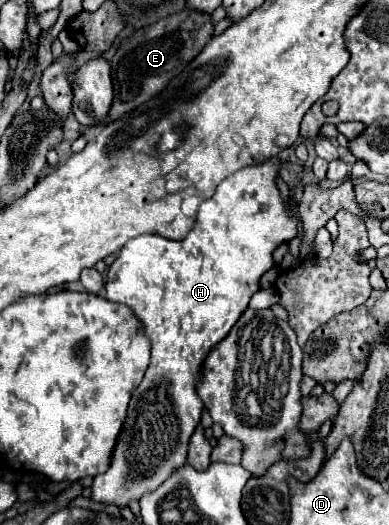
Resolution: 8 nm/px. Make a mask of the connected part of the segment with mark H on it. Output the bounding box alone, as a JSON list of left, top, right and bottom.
[93,158,299,504]

